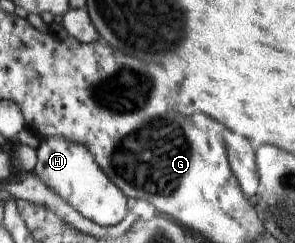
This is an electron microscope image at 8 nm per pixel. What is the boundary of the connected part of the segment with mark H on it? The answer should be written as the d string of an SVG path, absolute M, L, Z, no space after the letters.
M58 136L44 137L36 146L37 162L32 170L57 196L69 203L83 218L99 226L119 224L127 216L127 197L99 168L93 155L82 144Z

